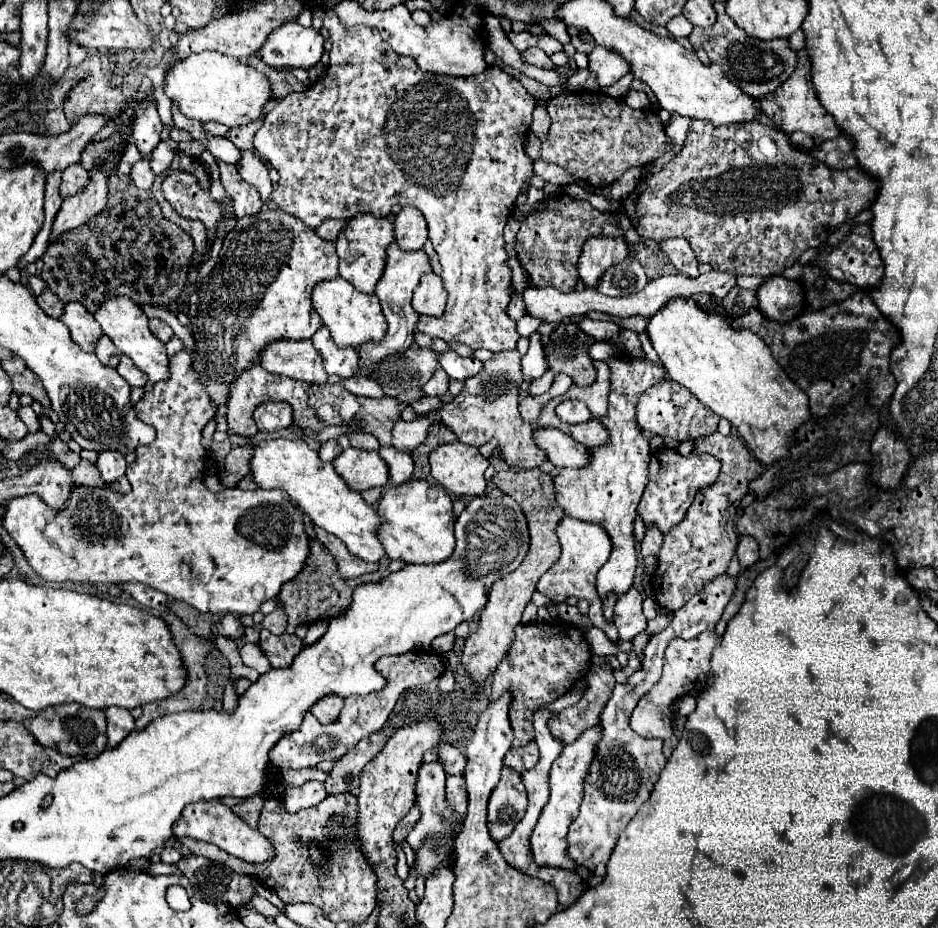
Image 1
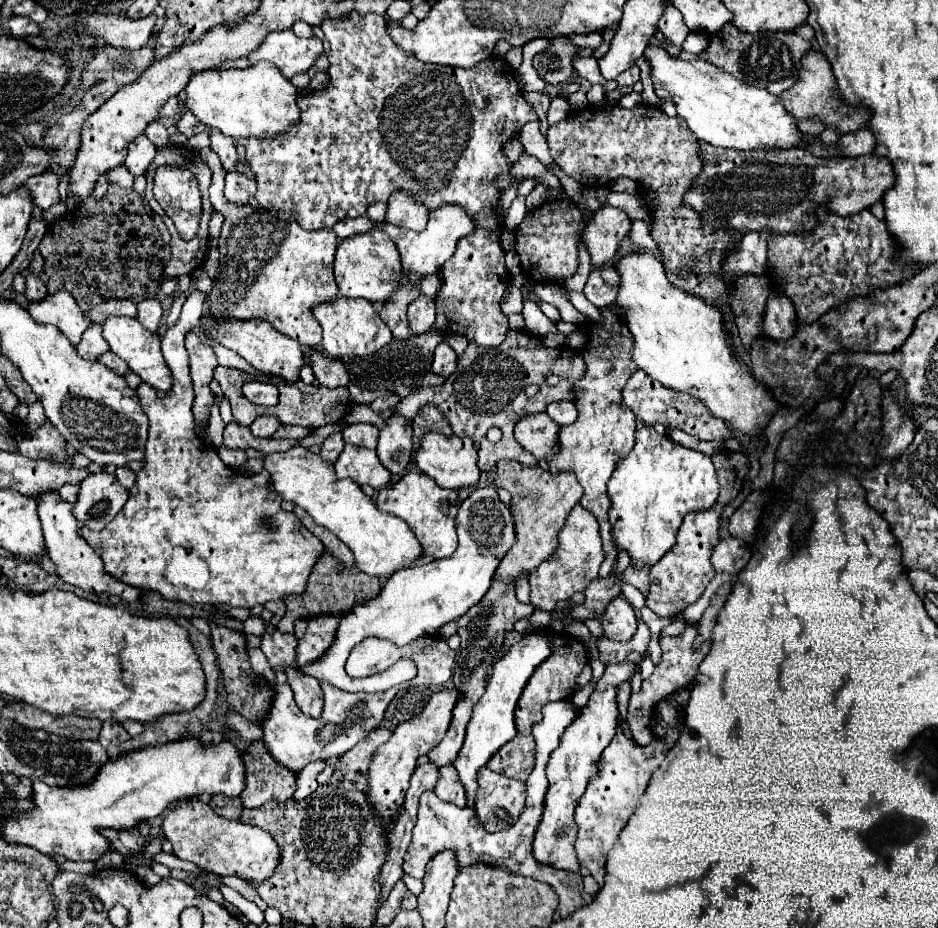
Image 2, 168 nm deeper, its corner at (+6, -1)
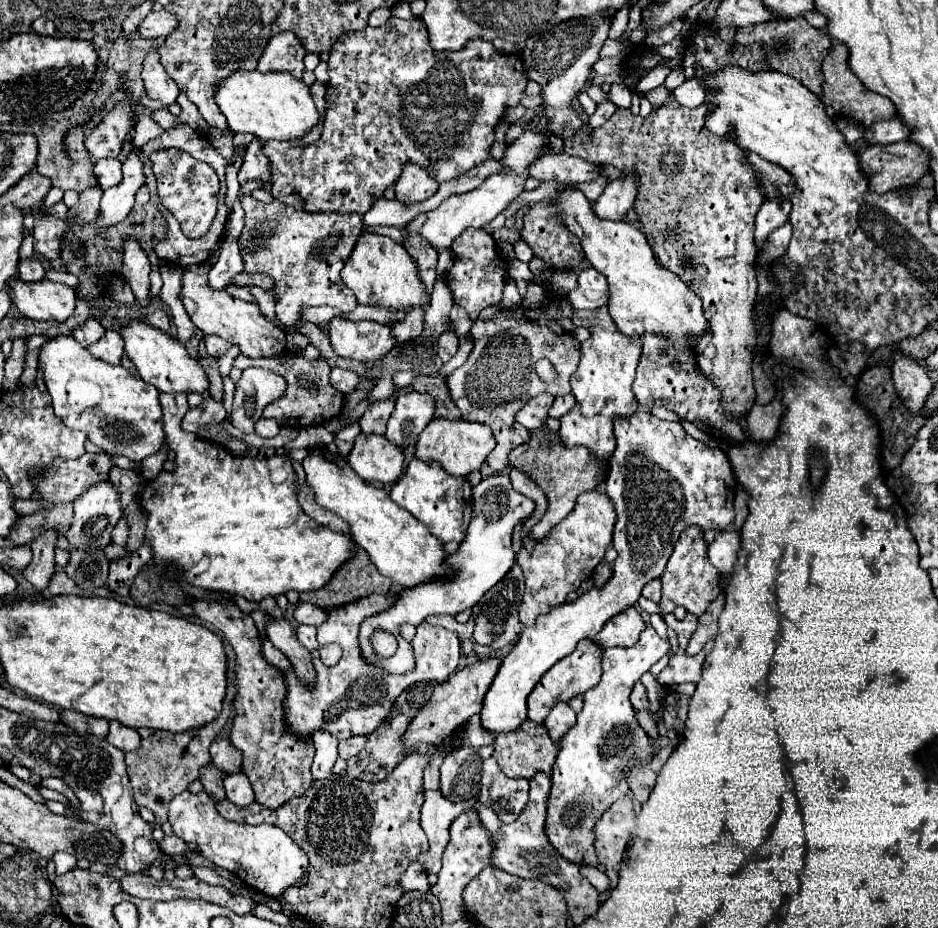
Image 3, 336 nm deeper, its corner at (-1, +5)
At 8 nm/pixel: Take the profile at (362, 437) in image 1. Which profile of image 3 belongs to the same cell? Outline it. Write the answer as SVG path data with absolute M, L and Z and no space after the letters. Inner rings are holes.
M385 399L385 401L377 401L375 405L371 405L363 417L359 419L359 427L365 435L385 435L385 423L393 411L395 403Z

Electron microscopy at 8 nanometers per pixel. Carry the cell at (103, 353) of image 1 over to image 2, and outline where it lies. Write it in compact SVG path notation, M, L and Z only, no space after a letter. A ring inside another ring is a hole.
M90 325L84 331L80 343L76 345L76 351L78 351L80 357L90 359L90 361L96 361L98 355L106 353L108 351L108 343L102 337L102 327L100 325Z

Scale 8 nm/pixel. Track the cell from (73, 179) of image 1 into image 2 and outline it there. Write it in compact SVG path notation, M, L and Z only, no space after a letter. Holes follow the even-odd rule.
M44 171L44 173L32 177L30 181L24 181L22 187L30 191L30 199L36 207L48 209L60 201L58 183L60 183L58 175L54 175L52 171Z

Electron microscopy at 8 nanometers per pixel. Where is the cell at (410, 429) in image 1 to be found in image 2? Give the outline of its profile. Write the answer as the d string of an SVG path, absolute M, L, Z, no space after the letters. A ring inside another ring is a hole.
M508 331L508 341L500 347L484 349L474 343L468 343L466 351L458 355L456 371L438 387L420 387L398 403L396 413L414 419L422 405L434 403L448 417L454 435L472 437L478 445L478 467L488 473L502 459L516 459L528 467L536 465L532 453L528 453L514 439L514 423L520 421L528 413L542 413L552 401L570 401L572 399L572 381L584 375L584 361L578 351L562 345L562 347L546 347L538 335L530 335L528 331ZM556 373L560 383L556 387L546 385L544 375ZM528 385L538 385L540 393L528 397L524 391ZM498 427L502 431L502 439L498 443L490 443L486 439L486 429Z

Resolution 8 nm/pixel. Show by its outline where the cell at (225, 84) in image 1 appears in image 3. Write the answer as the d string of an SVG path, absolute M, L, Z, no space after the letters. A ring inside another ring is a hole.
M235 71L235 75L223 79L223 83L215 87L215 103L227 117L233 133L251 133L261 141L301 139L319 121L309 87L301 79L295 79L289 71Z

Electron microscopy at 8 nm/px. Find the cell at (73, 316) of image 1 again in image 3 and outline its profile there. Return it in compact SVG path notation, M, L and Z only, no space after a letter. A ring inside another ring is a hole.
M49 279L37 281L37 283L25 283L25 281L13 281L11 283L11 301L19 309L21 315L35 319L35 321L57 321L63 323L75 313L75 291L65 283L53 283Z

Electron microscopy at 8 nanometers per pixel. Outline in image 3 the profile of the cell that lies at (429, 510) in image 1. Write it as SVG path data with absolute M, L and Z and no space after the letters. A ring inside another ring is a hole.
M413 459L403 477L393 485L391 499L407 509L413 517L417 517L423 525L429 527L429 531L441 539L441 543L447 541L463 541L463 523L465 531L471 519L471 485L465 477L451 477L445 473L437 463L425 463L419 459Z

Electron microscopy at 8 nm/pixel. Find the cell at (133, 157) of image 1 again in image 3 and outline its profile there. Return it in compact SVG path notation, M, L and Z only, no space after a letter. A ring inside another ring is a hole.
M99 185L89 187L87 191L83 191L83 193L81 193L81 201L79 201L79 205L75 205L75 207L69 209L71 215L69 215L67 223L73 225L75 221L91 221L91 219L95 219L97 211L99 211L101 195L103 195L103 189L101 189Z

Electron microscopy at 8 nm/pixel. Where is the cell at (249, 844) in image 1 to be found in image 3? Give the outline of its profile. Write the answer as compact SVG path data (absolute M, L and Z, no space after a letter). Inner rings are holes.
M179 793L169 803L169 823L177 837L185 843L195 845L203 857L235 873L249 889L265 893L269 897L279 897L283 889L295 885L307 873L305 851L279 827L275 825L247 825L223 819L215 811L215 801L205 793Z

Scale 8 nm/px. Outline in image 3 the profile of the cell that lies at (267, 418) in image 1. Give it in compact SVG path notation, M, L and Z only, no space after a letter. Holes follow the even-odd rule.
M259 419L255 423L255 433L261 437L275 437L279 433L279 423L275 423L273 419Z

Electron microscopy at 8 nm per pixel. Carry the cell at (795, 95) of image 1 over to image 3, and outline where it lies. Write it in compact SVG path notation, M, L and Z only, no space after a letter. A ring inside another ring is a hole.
M833 41L835 47L827 53L827 59L823 59L823 67L821 67L821 73L825 77L823 81L823 93L821 93L821 101L825 105L831 105L839 115L845 115L849 119L855 119L857 123L861 123L863 127L869 127L877 121L885 121L885 119L891 119L895 117L895 105L879 95L879 93L873 93L869 91L849 69L847 65L847 47L839 41Z

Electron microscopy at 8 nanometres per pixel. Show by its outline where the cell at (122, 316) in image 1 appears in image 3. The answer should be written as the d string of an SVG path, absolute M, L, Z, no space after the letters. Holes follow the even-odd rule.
M129 319L125 325L121 325L119 335L125 341L125 355L133 361L137 373L145 383L165 393L191 393L191 391L203 393L209 387L207 375L201 369L201 365L193 357L189 357L185 347L169 333L151 327L141 319Z

